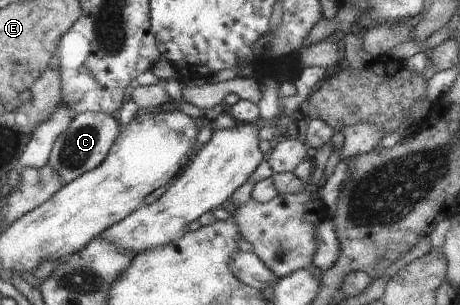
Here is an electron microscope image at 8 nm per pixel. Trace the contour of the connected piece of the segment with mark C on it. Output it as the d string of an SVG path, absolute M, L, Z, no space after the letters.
M95 112L76 114L66 131L56 137L48 165L64 184L68 184L76 177L98 168L105 161L112 145L117 141L119 131L115 115Z

